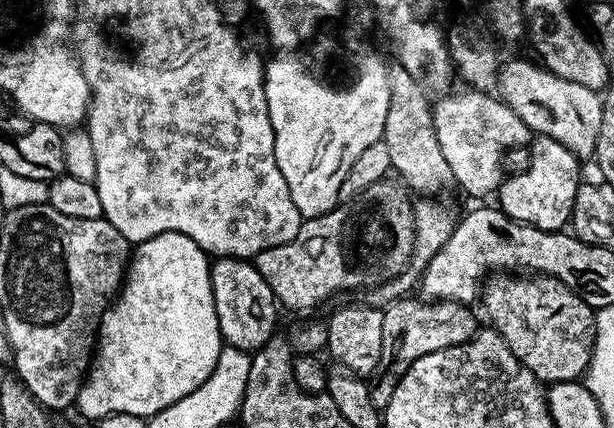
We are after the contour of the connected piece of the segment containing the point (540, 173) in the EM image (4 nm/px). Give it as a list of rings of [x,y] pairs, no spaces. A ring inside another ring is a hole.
[[[533,137],[530,143],[532,159],[526,172],[520,175],[505,177],[498,191],[499,209],[516,222],[524,222],[527,226],[537,226],[543,230],[563,231],[571,223],[572,209],[578,188],[582,184],[580,178],[581,159],[570,152],[558,140],[553,138]]]

